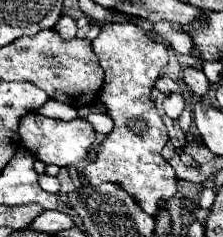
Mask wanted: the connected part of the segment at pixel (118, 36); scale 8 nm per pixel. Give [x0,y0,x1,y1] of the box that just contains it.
[83,21,178,215]

